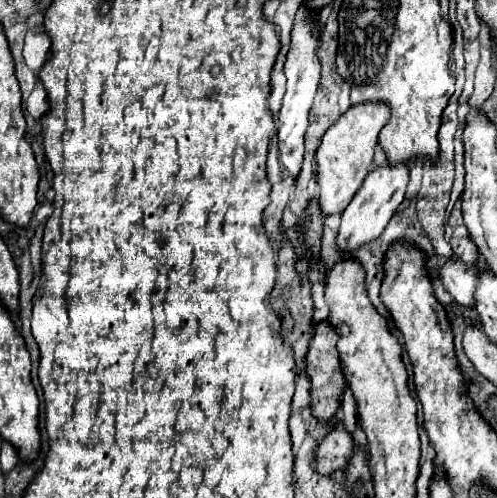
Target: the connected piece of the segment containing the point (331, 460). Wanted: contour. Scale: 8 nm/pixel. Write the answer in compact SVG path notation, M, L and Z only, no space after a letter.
M338 424L324 440L318 442L316 450L316 470L322 476L330 476L334 472L346 470L350 458L354 454L354 442L348 430Z

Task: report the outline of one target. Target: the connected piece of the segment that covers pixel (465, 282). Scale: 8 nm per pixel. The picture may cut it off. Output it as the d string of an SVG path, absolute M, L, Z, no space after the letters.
M448 260L442 266L440 282L454 296L454 300L466 308L474 308L474 284L478 282L478 272L462 260Z

